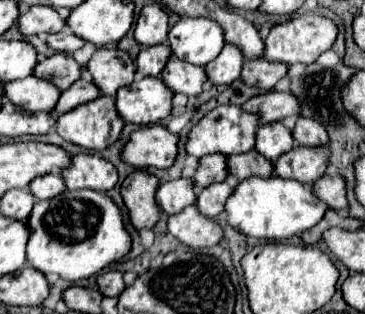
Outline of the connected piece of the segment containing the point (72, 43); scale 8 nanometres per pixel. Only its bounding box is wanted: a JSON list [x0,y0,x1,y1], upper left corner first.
[47,25,87,54]

